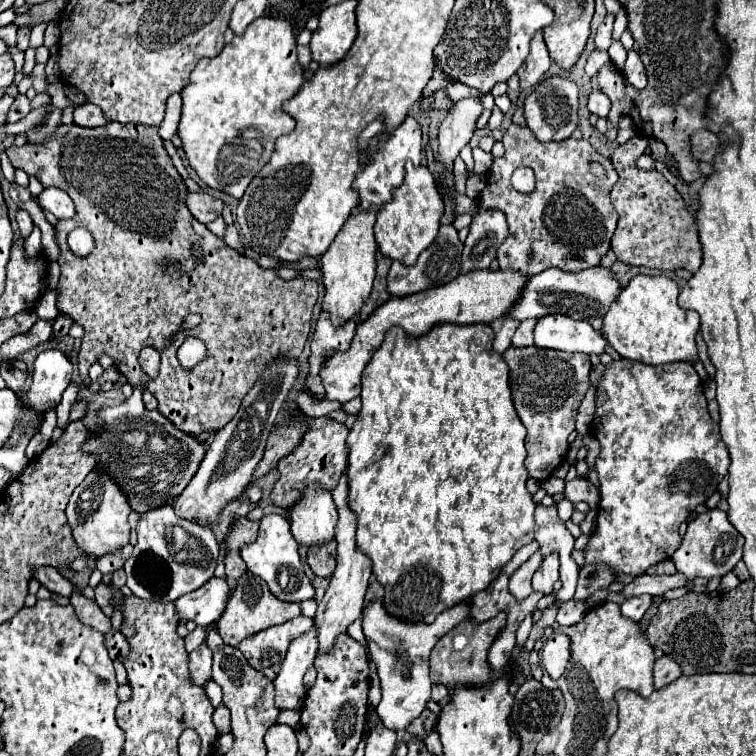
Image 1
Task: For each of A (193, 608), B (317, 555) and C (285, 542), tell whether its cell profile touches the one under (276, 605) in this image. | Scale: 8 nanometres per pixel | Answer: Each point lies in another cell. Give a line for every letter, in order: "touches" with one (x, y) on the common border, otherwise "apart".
A: touches (224, 608)
B: apart
C: touches (269, 589)

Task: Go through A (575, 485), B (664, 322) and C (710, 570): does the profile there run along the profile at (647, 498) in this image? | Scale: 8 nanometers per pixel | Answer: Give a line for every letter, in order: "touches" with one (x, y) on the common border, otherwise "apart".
A: touches (599, 498)
B: touches (658, 364)
C: touches (676, 548)

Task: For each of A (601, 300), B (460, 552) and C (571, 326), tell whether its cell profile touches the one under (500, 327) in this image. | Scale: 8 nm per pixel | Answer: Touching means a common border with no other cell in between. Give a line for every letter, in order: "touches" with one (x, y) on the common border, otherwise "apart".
A: touches (512, 317)
B: touches (493, 341)
C: apart

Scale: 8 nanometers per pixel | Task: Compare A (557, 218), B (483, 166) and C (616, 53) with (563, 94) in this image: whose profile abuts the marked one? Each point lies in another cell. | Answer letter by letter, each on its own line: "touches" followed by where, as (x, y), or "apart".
A: touches (541, 139)
B: apart
C: apart

